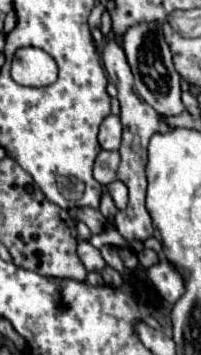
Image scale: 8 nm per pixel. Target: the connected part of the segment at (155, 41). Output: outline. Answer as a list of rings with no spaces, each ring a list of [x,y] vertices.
[[[141,21],[133,27],[129,27],[123,35],[123,51],[127,55],[127,61],[131,65],[131,71],[135,75],[135,89],[139,97],[149,103],[157,113],[163,115],[179,115],[185,111],[181,103],[181,75],[177,73],[173,65],[171,49],[165,41],[165,35],[161,31],[161,25],[151,21]]]

